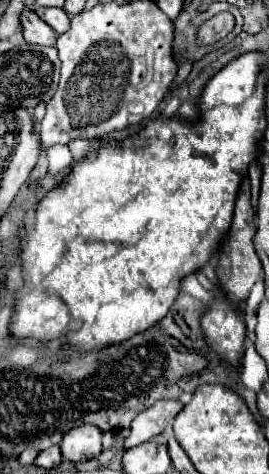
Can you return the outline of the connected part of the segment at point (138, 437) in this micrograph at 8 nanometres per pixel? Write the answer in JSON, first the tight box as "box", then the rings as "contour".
{"box":[123,400,183,450],"contour":[[[163,400],[163,402],[155,402],[155,406],[137,414],[131,422],[129,436],[125,438],[123,448],[129,450],[133,446],[147,442],[149,438],[153,438],[157,434],[163,434],[171,426],[175,414],[179,414],[181,408],[183,408],[183,404],[177,400]]]}

